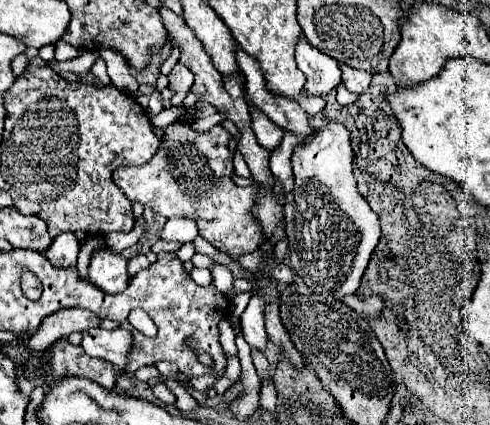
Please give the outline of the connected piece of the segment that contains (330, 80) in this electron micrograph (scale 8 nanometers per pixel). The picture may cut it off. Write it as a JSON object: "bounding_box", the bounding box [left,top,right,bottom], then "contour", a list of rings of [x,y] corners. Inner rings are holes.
{"bounding_box":[295,36,341,96],"contour":[[[303,36],[299,38],[295,58],[299,70],[307,76],[307,82],[303,86],[303,92],[307,96],[325,96],[341,84],[339,62],[333,62],[333,58],[327,54],[313,50],[309,44],[305,44]]]}

